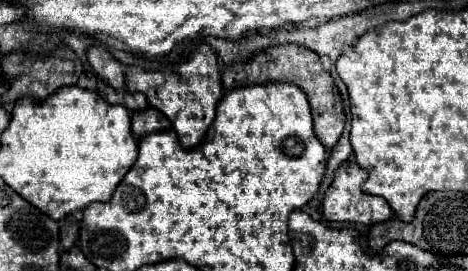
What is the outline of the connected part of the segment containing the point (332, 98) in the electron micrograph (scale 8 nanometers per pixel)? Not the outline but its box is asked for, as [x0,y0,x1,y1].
[223,44,345,148]

